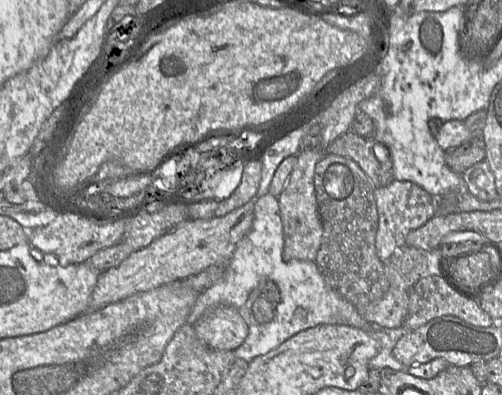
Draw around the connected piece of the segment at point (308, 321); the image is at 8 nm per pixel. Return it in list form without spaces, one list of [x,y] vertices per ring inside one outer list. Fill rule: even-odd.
[[[270,193],[255,198],[251,229],[240,240],[232,258],[227,262],[227,270],[223,279],[199,295],[186,324],[193,325],[208,310],[217,306],[226,305],[239,309],[248,326],[248,335],[242,345],[234,350],[234,354],[248,363],[258,356],[266,355],[299,332],[318,325],[352,326],[365,331],[378,344],[377,355],[369,361],[370,369],[391,368],[395,372],[405,370],[405,367],[393,355],[396,346],[395,332],[376,327],[362,318],[355,306],[325,282],[315,261],[284,261],[283,249],[283,225],[278,198]],[[262,279],[275,282],[281,292],[281,300],[275,307],[273,320],[264,324],[257,322],[252,310],[244,307],[249,294],[258,287]]]

